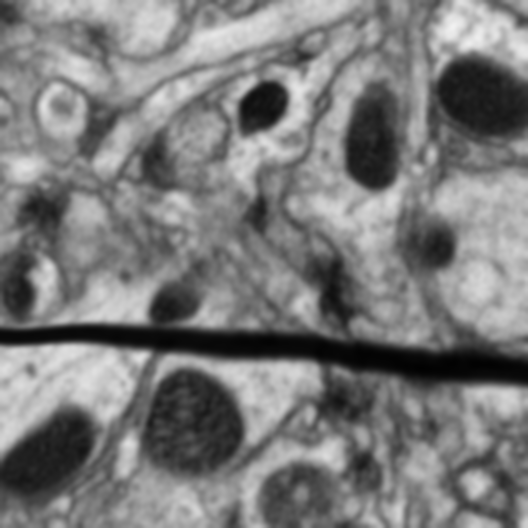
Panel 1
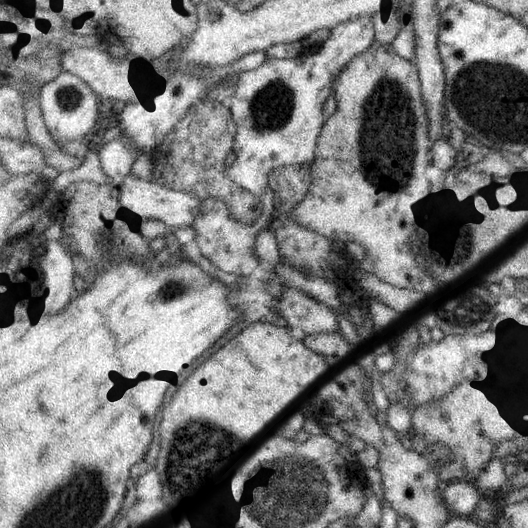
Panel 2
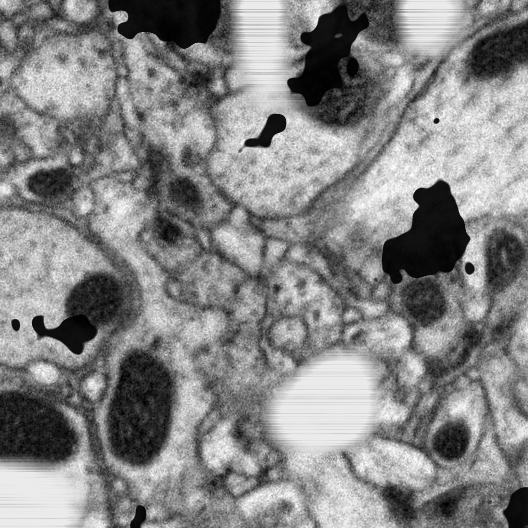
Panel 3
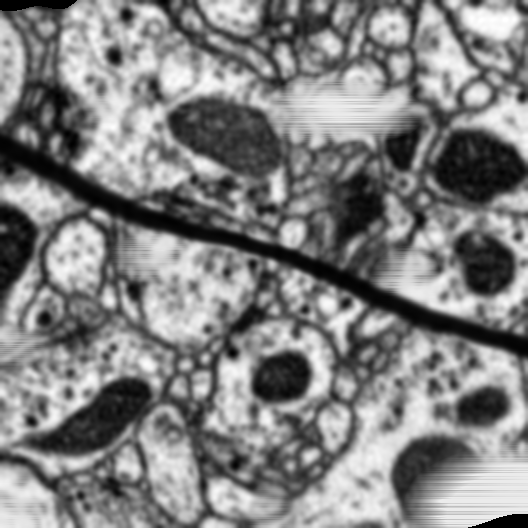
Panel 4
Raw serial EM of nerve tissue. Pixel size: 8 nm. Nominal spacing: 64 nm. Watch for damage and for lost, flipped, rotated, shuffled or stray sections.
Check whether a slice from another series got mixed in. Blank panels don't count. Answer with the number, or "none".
4

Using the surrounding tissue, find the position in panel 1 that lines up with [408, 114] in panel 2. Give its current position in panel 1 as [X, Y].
[396, 111]

